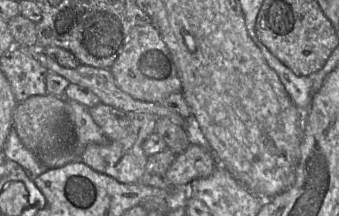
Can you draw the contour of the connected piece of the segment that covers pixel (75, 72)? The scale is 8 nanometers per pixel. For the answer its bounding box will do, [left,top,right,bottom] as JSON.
[17,47,185,126]

